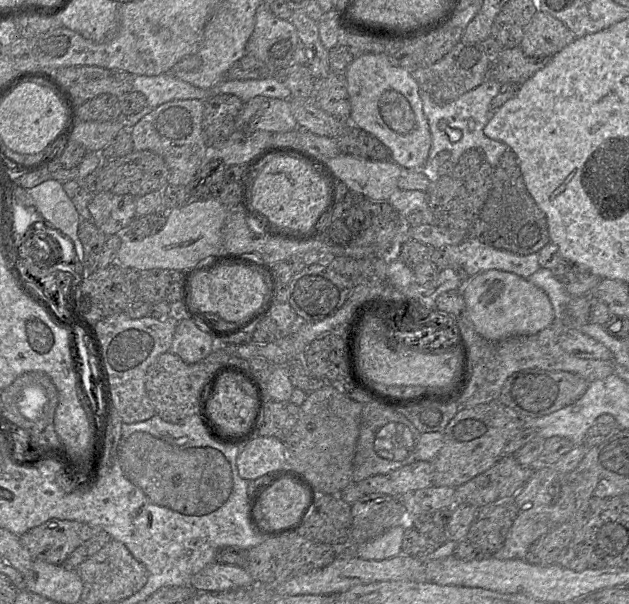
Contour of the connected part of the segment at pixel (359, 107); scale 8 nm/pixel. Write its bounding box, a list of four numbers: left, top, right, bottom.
[344,53,431,170]

